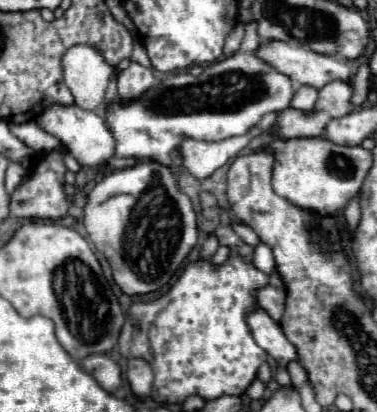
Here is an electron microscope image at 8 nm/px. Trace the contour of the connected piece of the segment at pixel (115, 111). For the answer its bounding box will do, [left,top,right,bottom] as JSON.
[103,24,295,164]

